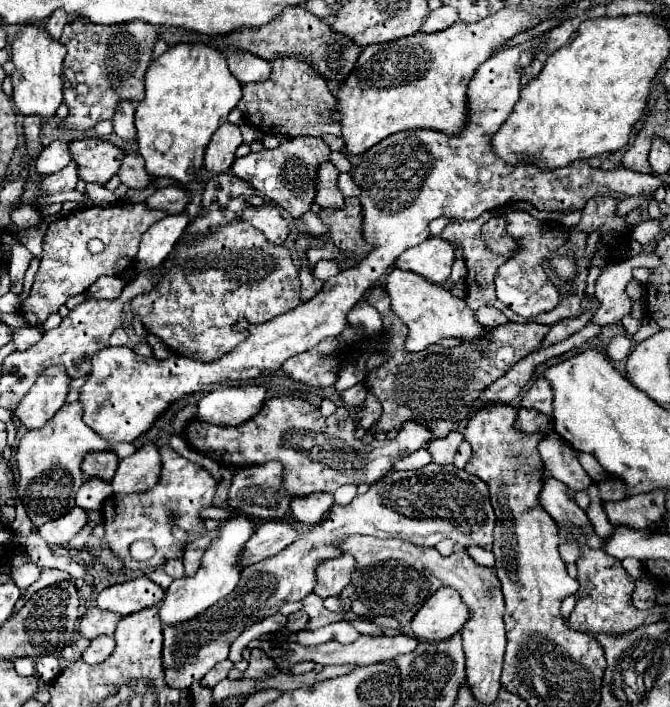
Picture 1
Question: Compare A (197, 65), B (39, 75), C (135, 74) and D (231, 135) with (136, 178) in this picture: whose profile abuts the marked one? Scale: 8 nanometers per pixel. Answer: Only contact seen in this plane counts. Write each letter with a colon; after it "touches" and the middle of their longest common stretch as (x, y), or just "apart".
A: touches (145, 167)
B: apart
C: apart
D: apart

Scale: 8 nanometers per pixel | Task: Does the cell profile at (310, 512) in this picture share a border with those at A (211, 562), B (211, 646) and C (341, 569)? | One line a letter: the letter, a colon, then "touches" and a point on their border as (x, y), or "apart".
A: apart
B: touches (325, 516)
C: apart

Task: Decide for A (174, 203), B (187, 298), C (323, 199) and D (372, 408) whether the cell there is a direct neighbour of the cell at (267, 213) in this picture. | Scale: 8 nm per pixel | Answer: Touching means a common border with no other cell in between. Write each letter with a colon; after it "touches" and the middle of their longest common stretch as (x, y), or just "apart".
A: apart
B: touches (261, 232)
C: apart
D: apart

